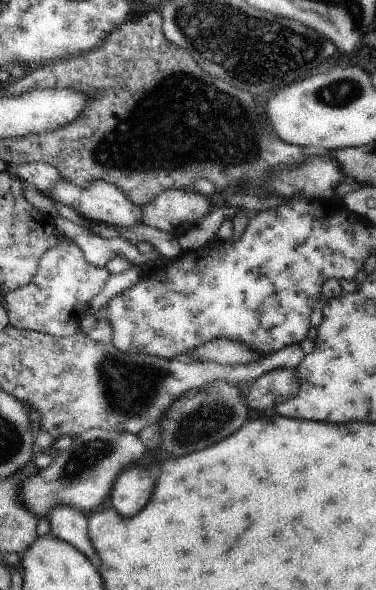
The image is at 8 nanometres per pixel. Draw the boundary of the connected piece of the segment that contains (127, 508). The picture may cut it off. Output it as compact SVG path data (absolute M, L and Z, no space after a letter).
M132 465L120 473L110 494L110 503L122 517L138 515L152 497L152 478L149 467Z

